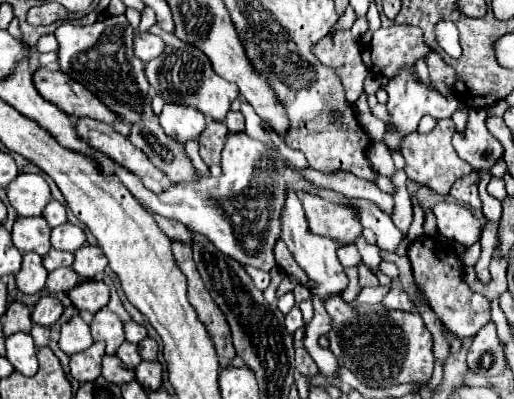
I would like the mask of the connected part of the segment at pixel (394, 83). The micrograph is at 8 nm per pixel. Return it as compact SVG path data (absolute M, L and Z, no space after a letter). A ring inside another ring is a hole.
M401 68L393 78L389 78L387 92L389 92L387 106L391 112L391 124L395 124L395 132L387 132L385 144L393 150L399 150L399 138L403 134L417 130L417 124L425 114L431 114L435 120L441 120L451 118L451 114L457 110L457 98L455 96L441 96L431 86L425 86L423 82L419 82L419 76L415 74L413 68Z

